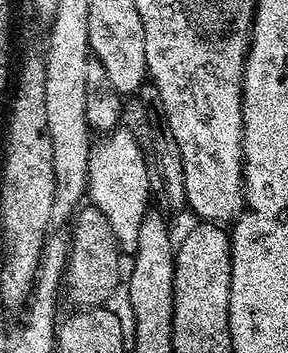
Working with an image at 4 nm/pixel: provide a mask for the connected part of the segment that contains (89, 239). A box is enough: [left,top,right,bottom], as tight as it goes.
[64,203,124,306]

